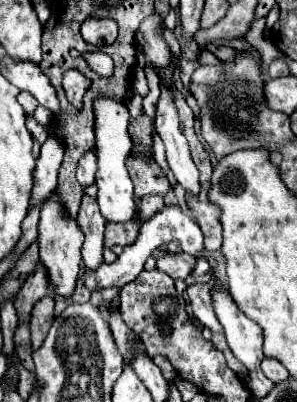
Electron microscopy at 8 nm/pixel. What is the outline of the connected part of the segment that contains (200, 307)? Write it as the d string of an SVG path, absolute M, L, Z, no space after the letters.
M210 281L206 285L192 285L192 287L188 287L188 297L190 297L190 303L192 303L194 317L204 327L208 327L210 331L220 333L222 327L220 327L220 321L216 319L216 315L212 311L212 299L210 299L212 285L214 285L214 281Z

